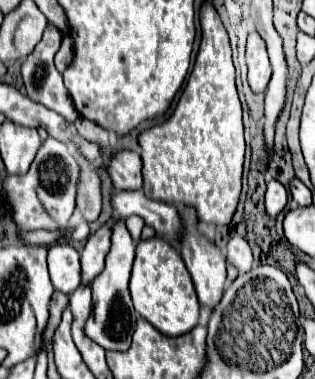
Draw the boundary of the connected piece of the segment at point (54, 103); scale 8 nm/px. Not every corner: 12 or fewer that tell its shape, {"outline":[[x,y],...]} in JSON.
{"outline":[[49,23],[23,61],[29,99],[69,123],[79,117],[53,55],[61,31]]}

